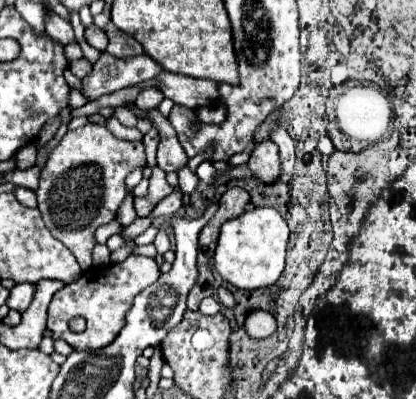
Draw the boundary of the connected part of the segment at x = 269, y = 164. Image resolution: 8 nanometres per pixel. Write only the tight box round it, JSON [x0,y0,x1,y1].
[248,140,280,184]

